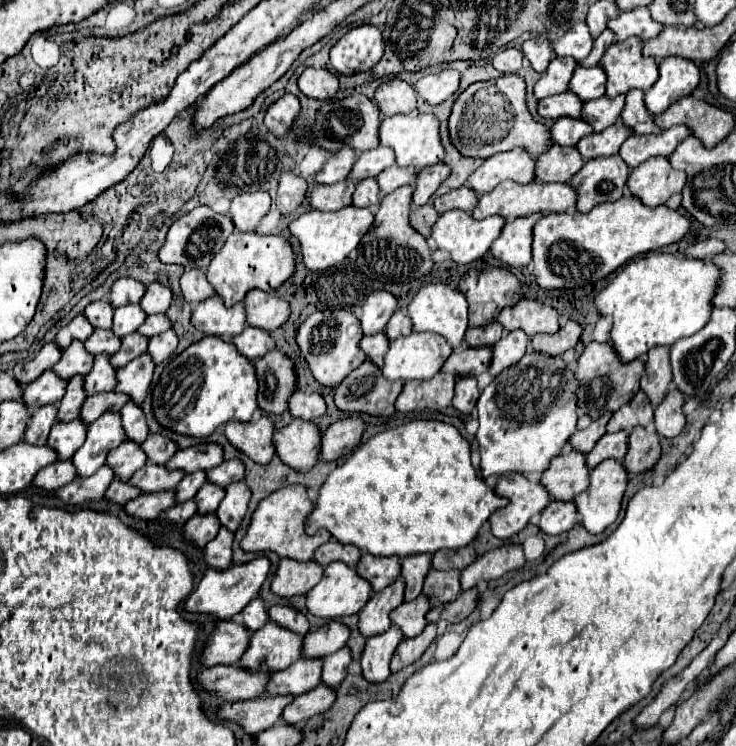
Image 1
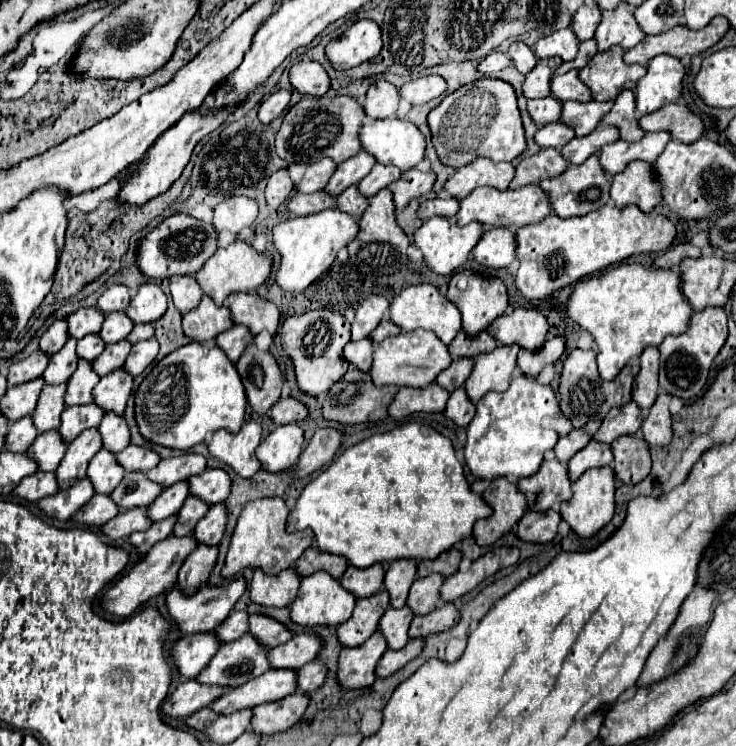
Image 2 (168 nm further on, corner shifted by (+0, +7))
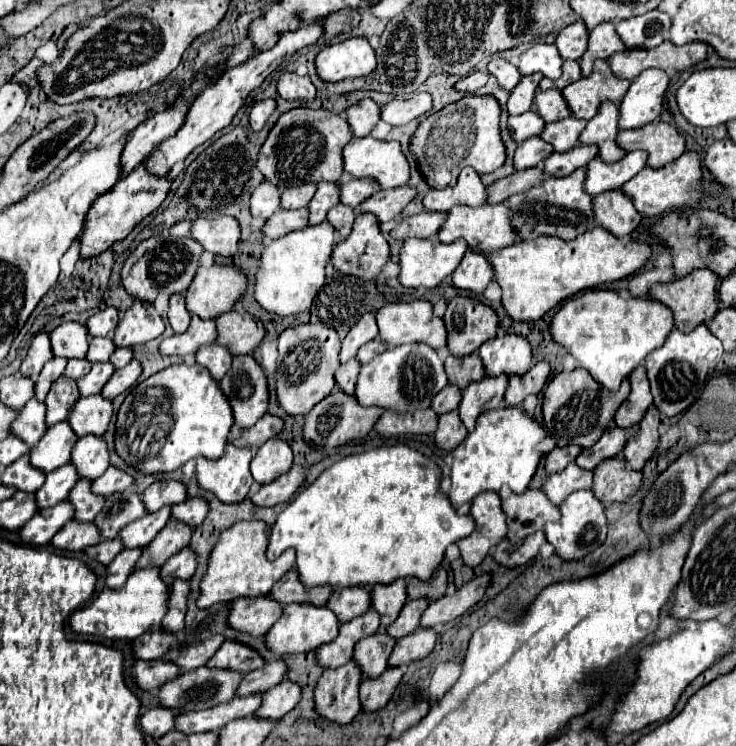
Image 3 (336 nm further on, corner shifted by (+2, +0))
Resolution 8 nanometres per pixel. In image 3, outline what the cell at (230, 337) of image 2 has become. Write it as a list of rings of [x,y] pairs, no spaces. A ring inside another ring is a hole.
[[[212,342],[208,346],[202,346],[196,352],[196,362],[202,364],[204,368],[208,368],[210,374],[216,380],[222,380],[224,374],[228,372],[228,368],[230,368],[230,364],[232,364],[232,354],[226,346],[220,346],[218,342]]]

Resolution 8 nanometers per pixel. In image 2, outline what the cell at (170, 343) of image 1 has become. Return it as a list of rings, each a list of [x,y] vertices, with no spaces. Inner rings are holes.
[[[152,337],[152,339],[146,339],[142,343],[136,343],[124,363],[124,369],[130,373],[130,375],[140,375],[158,355],[158,341]]]

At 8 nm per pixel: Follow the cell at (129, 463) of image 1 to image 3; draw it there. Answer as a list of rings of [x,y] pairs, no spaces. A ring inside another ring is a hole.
[[[80,478],[80,482],[72,488],[72,494],[68,496],[68,500],[76,508],[74,518],[82,520],[82,522],[90,522],[102,510],[106,498],[102,494],[92,492],[92,480],[90,478]]]

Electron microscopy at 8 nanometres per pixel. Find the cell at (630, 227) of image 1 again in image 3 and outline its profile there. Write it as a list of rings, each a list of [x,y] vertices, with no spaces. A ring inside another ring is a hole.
[[[594,226],[568,242],[556,236],[538,236],[534,240],[518,240],[512,246],[506,246],[504,250],[488,254],[488,260],[492,268],[496,270],[498,284],[502,286],[502,304],[506,312],[514,320],[538,320],[558,302],[562,302],[568,296],[574,296],[576,292],[584,288],[598,288],[600,284],[608,284],[608,282],[634,274],[648,262],[650,256],[652,256],[652,246],[648,242],[622,240],[610,234],[608,230],[604,230],[602,226]]]

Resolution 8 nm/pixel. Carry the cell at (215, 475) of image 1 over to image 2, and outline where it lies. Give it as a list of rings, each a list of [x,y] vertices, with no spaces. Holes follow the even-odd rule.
[[[208,469],[202,475],[194,475],[188,481],[190,495],[202,499],[208,505],[222,503],[230,493],[230,477],[222,469]]]

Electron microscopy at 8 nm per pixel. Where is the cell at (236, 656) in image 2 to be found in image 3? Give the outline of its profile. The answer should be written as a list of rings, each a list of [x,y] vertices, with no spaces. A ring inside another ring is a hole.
[[[200,666],[196,670],[182,672],[172,682],[166,682],[160,690],[160,702],[166,708],[174,708],[174,710],[182,710],[182,712],[204,710],[204,708],[212,708],[212,706],[230,702],[236,696],[240,682],[242,682],[242,674],[238,670],[226,670],[226,668],[222,670],[222,668]]]

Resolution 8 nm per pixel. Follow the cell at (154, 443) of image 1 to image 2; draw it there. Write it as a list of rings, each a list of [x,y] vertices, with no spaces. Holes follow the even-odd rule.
[[[128,445],[124,451],[118,453],[118,465],[124,467],[126,471],[150,471],[152,467],[156,467],[160,461],[160,457],[154,451],[136,447],[136,445]]]

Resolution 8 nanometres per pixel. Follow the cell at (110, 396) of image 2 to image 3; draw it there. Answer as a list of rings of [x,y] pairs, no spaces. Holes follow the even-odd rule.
[[[92,394],[86,398],[80,398],[68,422],[72,424],[72,430],[82,438],[84,434],[104,434],[108,424],[112,420],[112,400],[102,394]]]

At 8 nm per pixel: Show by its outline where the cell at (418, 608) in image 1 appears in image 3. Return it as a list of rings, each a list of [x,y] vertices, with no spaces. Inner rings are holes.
[[[376,632],[364,640],[360,640],[354,648],[354,660],[358,662],[364,678],[380,676],[384,670],[388,670],[388,658],[394,650],[396,638],[392,638],[386,632]]]

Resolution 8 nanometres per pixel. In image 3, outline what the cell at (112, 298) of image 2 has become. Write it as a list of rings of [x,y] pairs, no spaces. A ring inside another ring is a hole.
[[[108,306],[90,316],[86,326],[90,330],[90,336],[108,336],[118,326],[118,310],[114,306]]]

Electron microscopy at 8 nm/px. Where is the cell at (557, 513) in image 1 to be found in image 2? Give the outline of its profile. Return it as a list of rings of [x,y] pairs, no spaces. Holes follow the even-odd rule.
[[[552,509],[544,513],[530,511],[518,521],[514,535],[526,543],[548,543],[556,537],[558,523],[560,523],[560,515]]]

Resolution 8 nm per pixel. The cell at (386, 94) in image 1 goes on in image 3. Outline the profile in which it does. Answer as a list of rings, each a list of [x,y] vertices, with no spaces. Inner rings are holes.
[[[364,98],[358,104],[350,106],[346,110],[346,118],[352,128],[352,134],[358,138],[368,136],[372,132],[372,128],[378,124],[380,112],[382,112],[382,108],[372,98]]]

